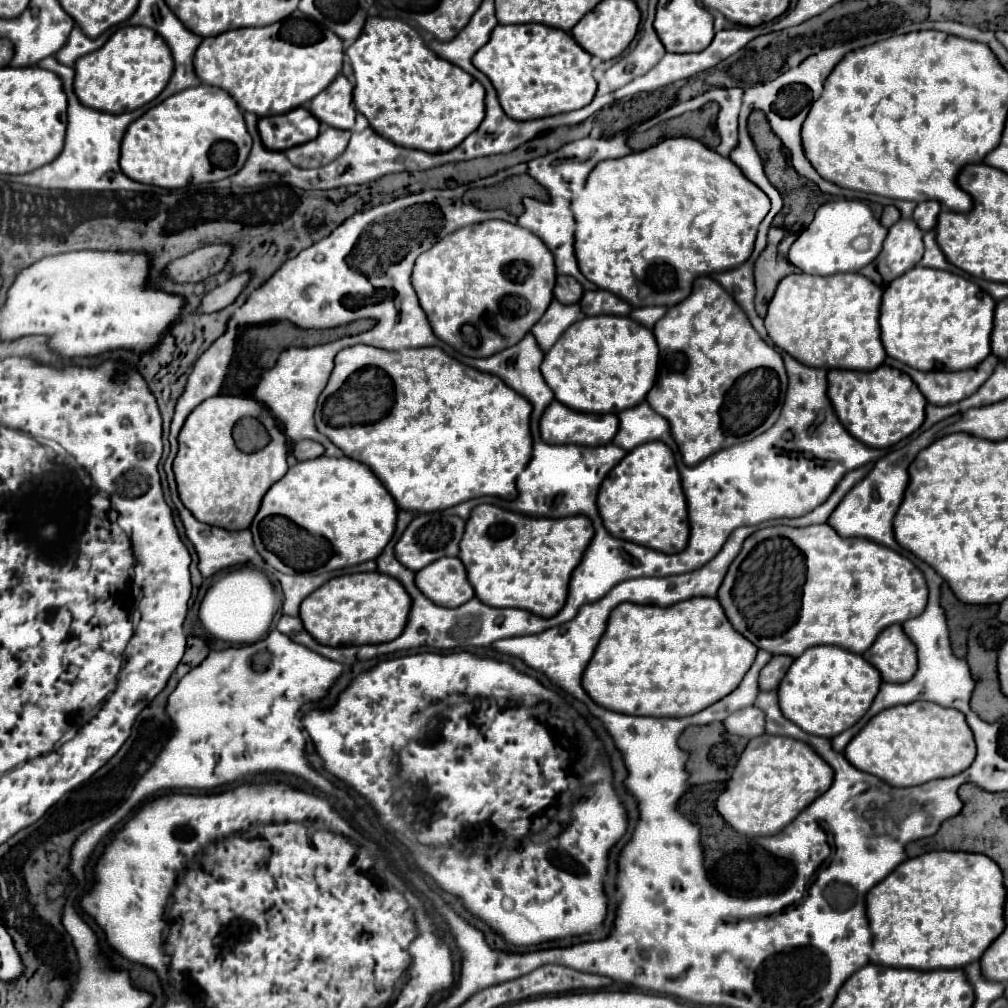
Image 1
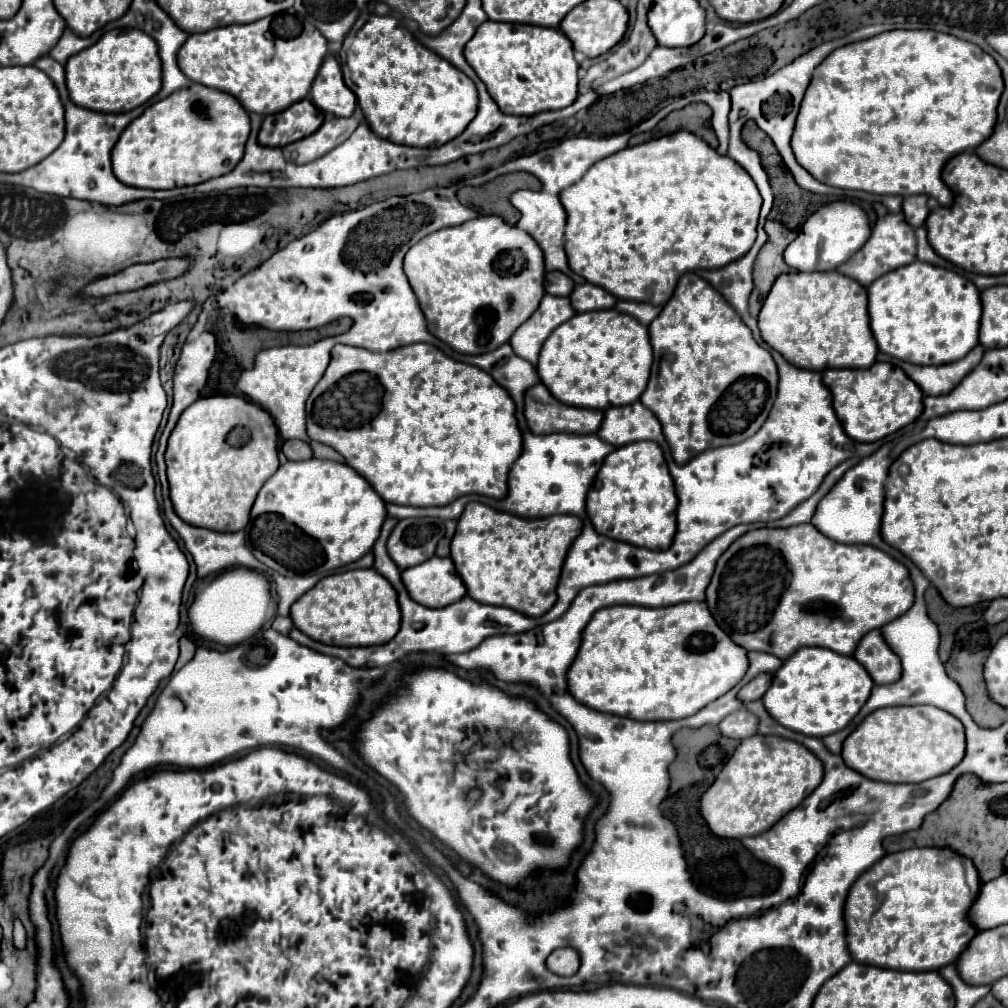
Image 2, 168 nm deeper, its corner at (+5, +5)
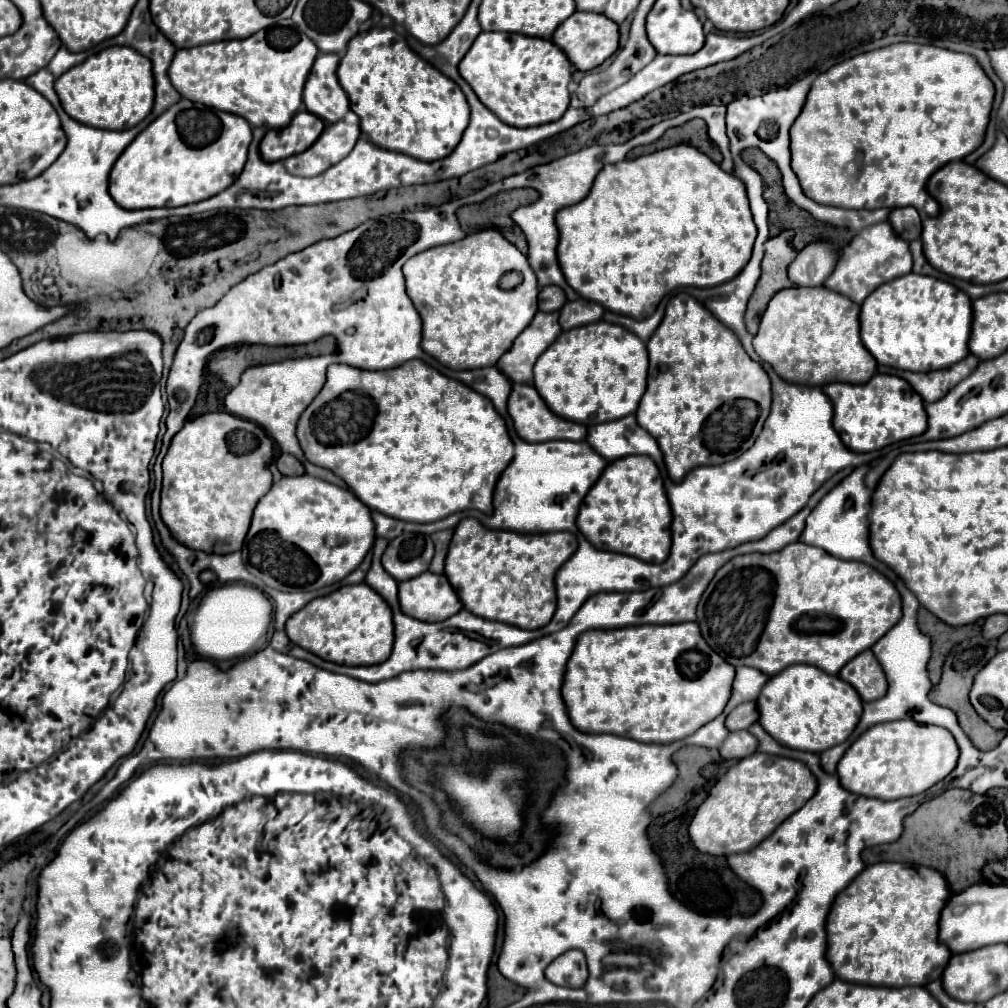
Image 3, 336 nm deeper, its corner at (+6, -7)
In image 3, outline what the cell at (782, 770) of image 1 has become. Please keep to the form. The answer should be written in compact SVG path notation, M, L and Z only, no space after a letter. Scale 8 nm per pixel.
M754 753L738 761L734 767L726 771L722 779L718 779L718 783L710 789L704 803L696 809L688 825L688 835L692 839L692 845L708 855L734 855L750 851L760 841L764 841L784 819L796 813L814 793L816 793L816 779L804 763L766 753Z

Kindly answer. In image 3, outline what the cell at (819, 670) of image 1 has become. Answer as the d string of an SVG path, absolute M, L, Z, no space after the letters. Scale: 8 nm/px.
M792 665L766 681L756 699L756 707L760 713L758 723L768 735L780 741L780 745L822 753L852 735L862 713L862 699L856 689L838 675L828 675L812 665Z

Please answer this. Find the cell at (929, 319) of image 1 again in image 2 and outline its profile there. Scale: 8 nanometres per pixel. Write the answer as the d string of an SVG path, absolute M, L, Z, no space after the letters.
M915 261L885 273L869 287L869 317L883 353L917 365L941 365L979 345L981 293L959 273Z

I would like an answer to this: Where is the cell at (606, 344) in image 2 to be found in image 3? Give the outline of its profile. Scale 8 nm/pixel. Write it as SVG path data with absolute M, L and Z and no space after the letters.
M598 321L560 333L536 361L534 387L552 413L590 427L634 413L646 389L646 373L646 345L624 327Z

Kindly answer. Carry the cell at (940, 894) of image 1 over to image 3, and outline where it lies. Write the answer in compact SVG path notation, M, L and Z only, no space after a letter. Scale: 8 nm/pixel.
M874 863L866 867L840 895L836 895L826 919L826 959L836 979L876 987L928 985L940 979L950 961L948 947L938 941L938 919L950 897L946 879L928 867L908 863Z

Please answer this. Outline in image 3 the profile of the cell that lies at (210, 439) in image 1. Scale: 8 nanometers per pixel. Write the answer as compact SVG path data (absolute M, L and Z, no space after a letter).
M226 411L206 413L186 423L172 439L170 449L162 461L162 503L160 517L176 537L188 549L228 555L242 549L244 537L250 527L252 511L262 495L272 487L272 473L268 469L272 461L272 439L252 421L236 417Z

